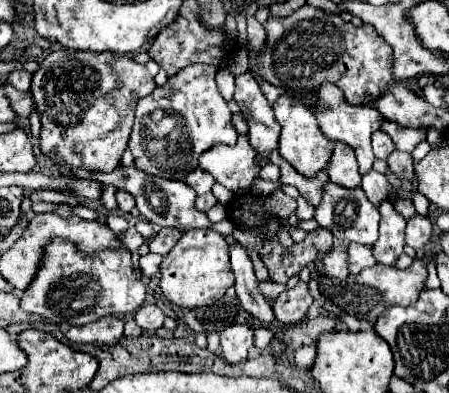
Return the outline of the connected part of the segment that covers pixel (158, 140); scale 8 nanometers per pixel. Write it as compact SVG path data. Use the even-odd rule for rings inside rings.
M193 64L193 66L179 70L179 74L171 76L167 84L159 86L153 94L139 98L137 110L135 110L135 124L133 124L133 132L129 140L129 150L133 152L139 170L153 174L153 176L167 178L167 180L183 180L189 172L197 168L197 160L205 150L221 142L233 144L237 140L239 134L233 126L231 110L217 90L215 74L217 74L217 66Z

